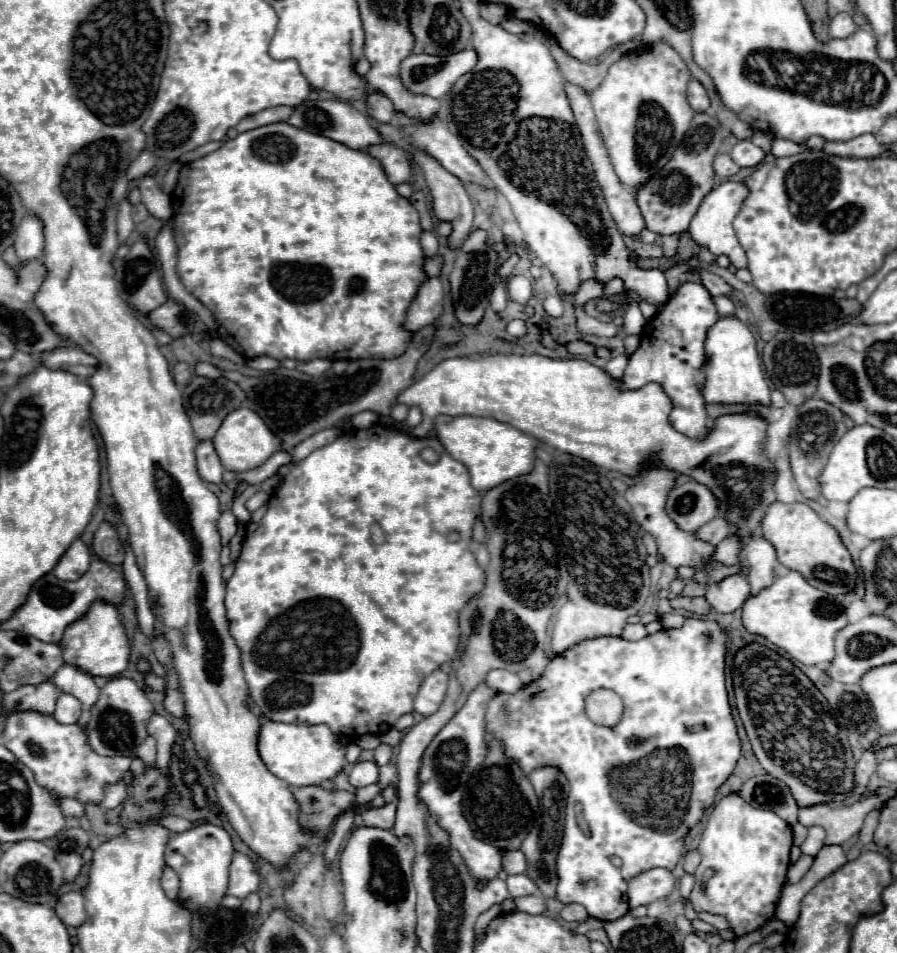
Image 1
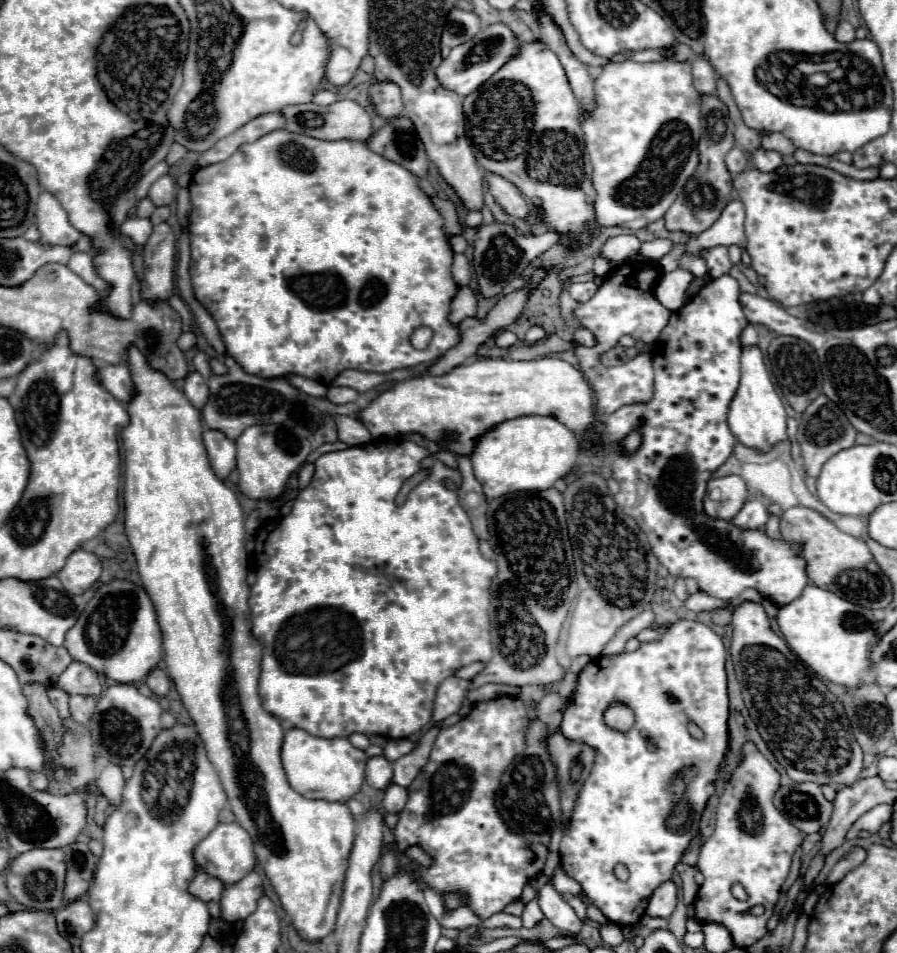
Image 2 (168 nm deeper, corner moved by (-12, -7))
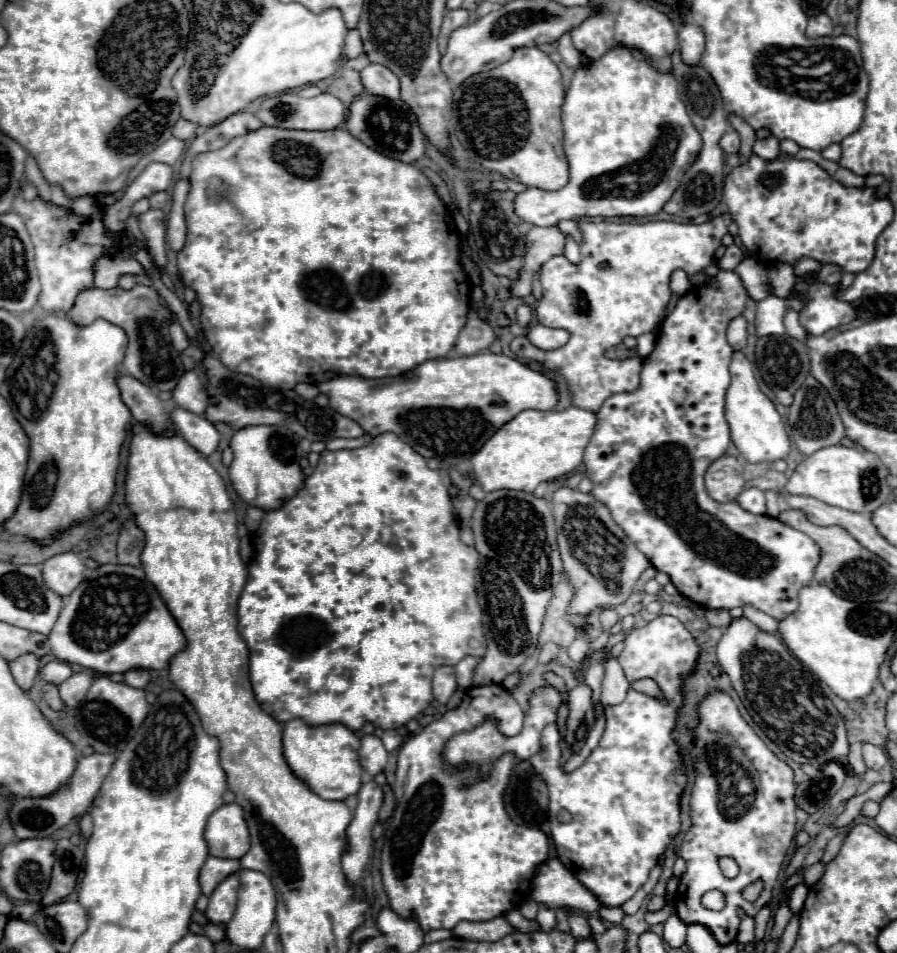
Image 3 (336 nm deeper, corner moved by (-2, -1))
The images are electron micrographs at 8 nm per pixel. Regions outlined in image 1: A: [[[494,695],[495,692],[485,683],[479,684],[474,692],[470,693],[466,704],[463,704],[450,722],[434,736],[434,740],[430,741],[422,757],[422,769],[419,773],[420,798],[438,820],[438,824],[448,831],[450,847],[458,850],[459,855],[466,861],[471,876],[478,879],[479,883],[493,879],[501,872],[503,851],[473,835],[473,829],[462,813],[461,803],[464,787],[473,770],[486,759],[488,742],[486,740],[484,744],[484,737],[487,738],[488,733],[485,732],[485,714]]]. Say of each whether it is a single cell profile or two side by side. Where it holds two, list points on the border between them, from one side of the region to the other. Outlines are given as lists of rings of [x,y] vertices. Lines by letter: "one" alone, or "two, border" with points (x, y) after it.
A: one

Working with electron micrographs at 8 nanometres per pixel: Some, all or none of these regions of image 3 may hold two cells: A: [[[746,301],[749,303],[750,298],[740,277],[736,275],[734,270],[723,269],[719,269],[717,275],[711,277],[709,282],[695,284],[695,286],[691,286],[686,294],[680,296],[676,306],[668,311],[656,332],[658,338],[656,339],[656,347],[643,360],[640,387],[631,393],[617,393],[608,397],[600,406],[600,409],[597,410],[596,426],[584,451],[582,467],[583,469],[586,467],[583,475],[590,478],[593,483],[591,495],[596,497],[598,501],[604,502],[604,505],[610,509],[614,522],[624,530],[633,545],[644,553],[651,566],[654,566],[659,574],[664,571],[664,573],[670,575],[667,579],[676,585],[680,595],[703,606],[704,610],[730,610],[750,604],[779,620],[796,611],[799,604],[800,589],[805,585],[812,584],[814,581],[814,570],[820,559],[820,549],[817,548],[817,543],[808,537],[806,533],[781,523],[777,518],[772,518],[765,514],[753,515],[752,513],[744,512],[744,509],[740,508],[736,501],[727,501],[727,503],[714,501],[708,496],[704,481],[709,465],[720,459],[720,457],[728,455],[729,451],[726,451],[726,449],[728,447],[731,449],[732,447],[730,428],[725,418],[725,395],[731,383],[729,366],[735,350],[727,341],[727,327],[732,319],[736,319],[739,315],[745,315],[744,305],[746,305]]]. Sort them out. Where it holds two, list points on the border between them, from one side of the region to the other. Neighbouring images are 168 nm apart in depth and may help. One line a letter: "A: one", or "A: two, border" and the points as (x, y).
A: one

